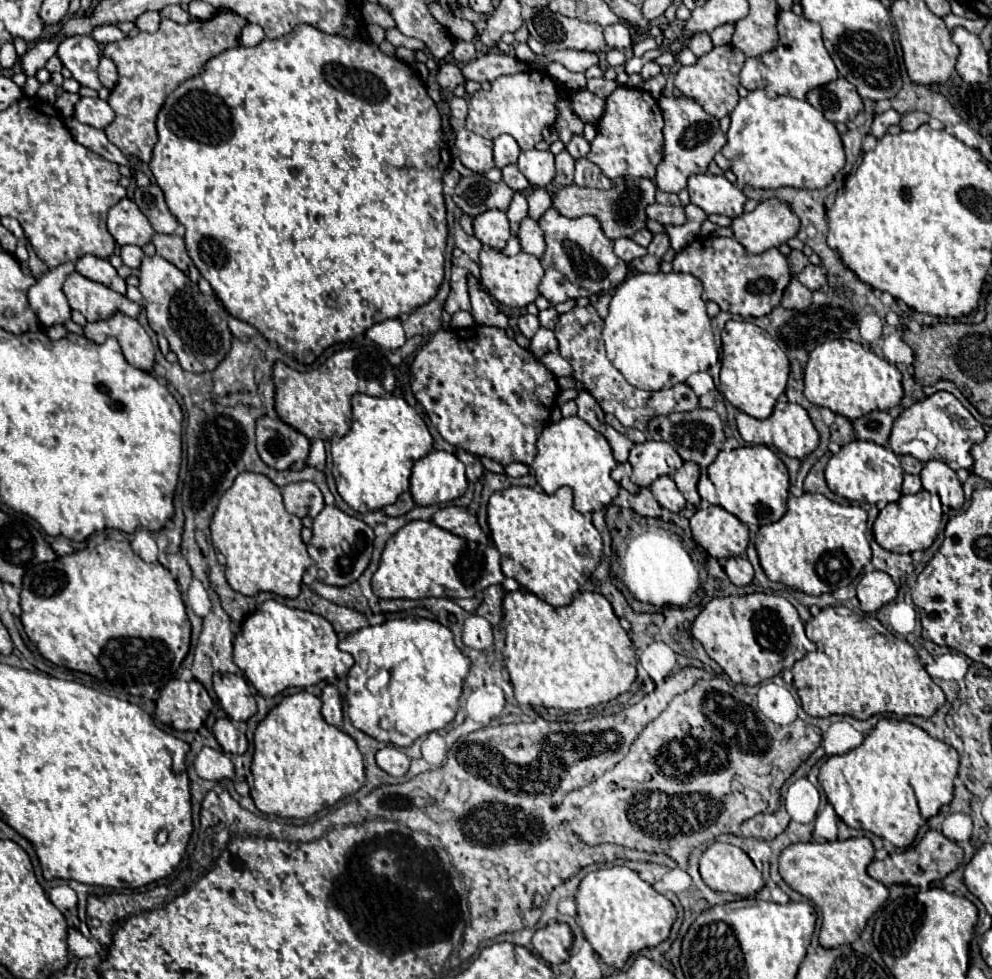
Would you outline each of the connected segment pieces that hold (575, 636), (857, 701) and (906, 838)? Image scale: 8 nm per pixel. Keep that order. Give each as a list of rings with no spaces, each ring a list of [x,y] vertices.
[[[518,590],[506,594],[503,610],[502,654],[518,704],[586,710],[614,700],[634,684],[634,644],[602,594],[576,594],[570,606],[554,608],[534,594]]]
[[[830,606],[806,622],[806,636],[818,646],[818,650],[808,658],[798,660],[792,666],[792,674],[802,708],[810,716],[826,718],[832,714],[848,714],[856,720],[868,720],[874,714],[896,714],[928,718],[946,702],[940,686],[920,664],[916,650],[904,638],[892,636],[876,618],[856,616],[846,606]]]
[[[882,718],[858,748],[842,756],[830,756],[820,768],[818,782],[826,792],[828,802],[834,806],[836,814],[850,828],[868,830],[898,848],[908,848],[914,842],[918,828],[924,826],[928,818],[936,816],[942,806],[948,806],[952,802],[954,778],[958,774],[958,758],[960,756],[952,746],[932,738],[922,728],[906,720]]]

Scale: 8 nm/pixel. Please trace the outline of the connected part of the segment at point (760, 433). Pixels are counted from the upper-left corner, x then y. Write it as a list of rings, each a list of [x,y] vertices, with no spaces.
[[[778,402],[774,406],[774,412],[770,414],[770,418],[766,420],[756,420],[744,412],[740,412],[736,416],[736,424],[738,424],[738,432],[740,436],[750,442],[750,444],[766,444],[770,448],[776,448],[778,452],[804,460],[810,452],[814,452],[814,448],[818,446],[818,432],[808,416],[808,412],[798,406],[798,404],[790,404],[790,402]]]

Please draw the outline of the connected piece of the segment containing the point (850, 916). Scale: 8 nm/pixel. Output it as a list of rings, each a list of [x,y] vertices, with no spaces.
[[[866,836],[822,844],[790,844],[780,854],[780,876],[784,882],[822,910],[822,930],[818,936],[822,948],[838,948],[858,940],[868,918],[888,898],[888,888],[882,882],[870,878],[866,872],[872,860],[874,846]]]

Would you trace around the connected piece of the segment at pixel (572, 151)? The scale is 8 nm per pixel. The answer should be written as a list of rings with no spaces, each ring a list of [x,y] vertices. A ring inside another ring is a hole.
[[[574,136],[568,144],[568,154],[574,158],[574,160],[580,160],[580,158],[586,158],[590,152],[590,144],[584,140],[584,136]]]

